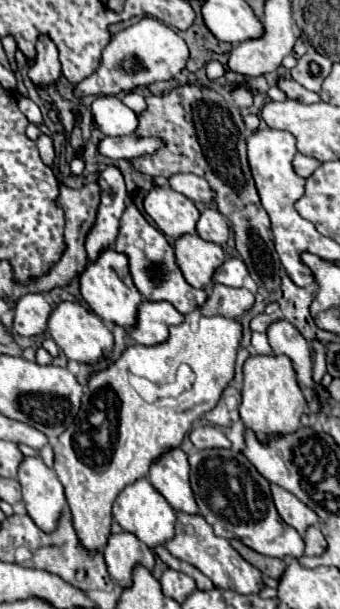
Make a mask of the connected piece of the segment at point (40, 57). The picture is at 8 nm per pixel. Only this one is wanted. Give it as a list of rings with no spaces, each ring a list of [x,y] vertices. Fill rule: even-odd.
[[[42,37],[36,43],[36,51],[38,51],[38,55],[34,59],[34,65],[28,71],[28,77],[40,89],[46,89],[48,85],[56,85],[62,77],[62,69],[60,69],[58,51],[56,51],[54,43],[50,39]]]

